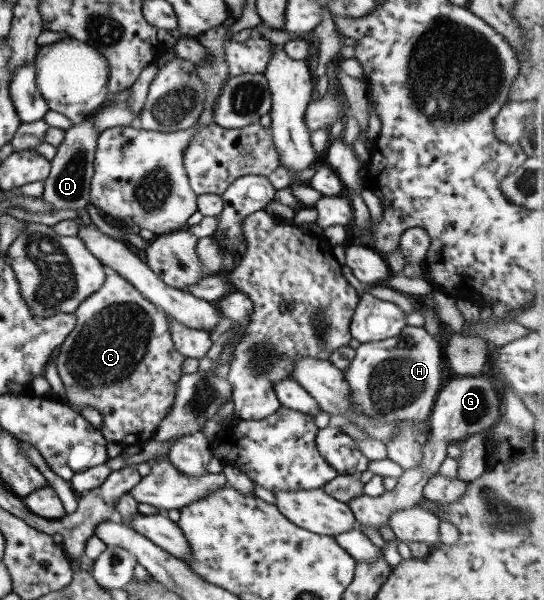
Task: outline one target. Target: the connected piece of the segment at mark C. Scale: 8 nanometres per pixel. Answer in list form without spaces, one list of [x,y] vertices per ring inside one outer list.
[[[104,268],[107,279],[103,287],[84,299],[74,311],[76,326],[54,357],[59,377],[66,389],[68,406],[78,412],[84,407],[94,407],[101,414],[100,430],[107,441],[141,447],[154,437],[157,426],[175,403],[176,385],[183,375],[181,365],[186,357],[175,349],[168,315],[114,269]]]

